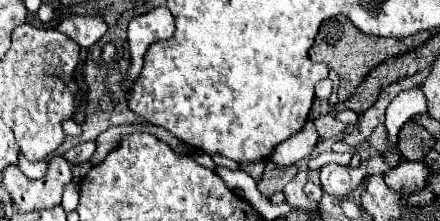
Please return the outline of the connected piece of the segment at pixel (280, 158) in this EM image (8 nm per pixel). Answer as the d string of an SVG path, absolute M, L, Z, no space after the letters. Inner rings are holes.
M307 121L305 127L295 137L291 137L291 139L283 141L281 145L277 145L267 161L275 163L277 169L285 169L289 165L295 165L297 161L309 157L309 153L313 151L313 147L317 143L317 137L319 135L313 127L313 121Z

